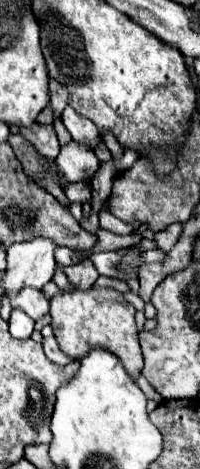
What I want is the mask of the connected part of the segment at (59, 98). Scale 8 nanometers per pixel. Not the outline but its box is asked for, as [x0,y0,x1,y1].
[49,80,67,118]

